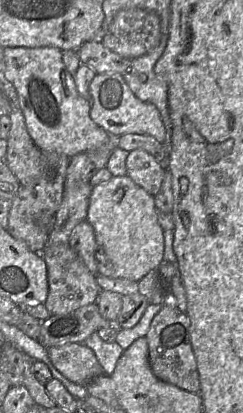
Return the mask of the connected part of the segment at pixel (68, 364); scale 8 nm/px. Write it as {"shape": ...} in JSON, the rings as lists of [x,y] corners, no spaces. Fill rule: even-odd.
{"shape":[[[70,343],[48,349],[52,365],[68,380],[86,385],[92,379],[104,375],[94,351],[84,343]]]}

